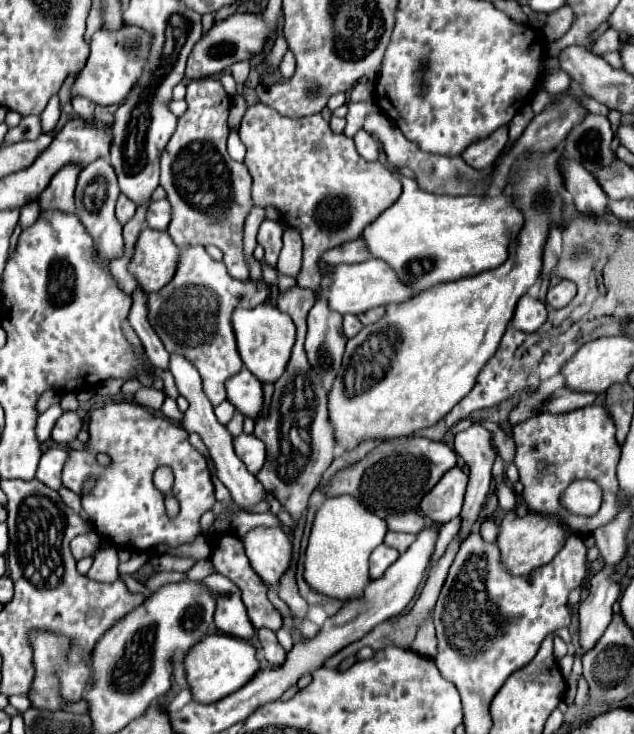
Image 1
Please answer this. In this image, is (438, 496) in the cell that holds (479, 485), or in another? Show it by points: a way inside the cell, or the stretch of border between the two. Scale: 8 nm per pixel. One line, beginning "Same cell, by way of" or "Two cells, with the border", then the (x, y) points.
Two cells, with the border (460, 515), (463, 508), (464, 498), (466, 495), (466, 490), (469, 482), (468, 474)

